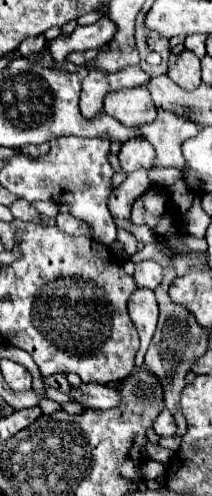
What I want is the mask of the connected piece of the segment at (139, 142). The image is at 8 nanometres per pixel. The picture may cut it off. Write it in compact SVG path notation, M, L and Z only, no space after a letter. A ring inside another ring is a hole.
M131 139L121 145L119 163L125 173L155 167L155 151L147 139Z

